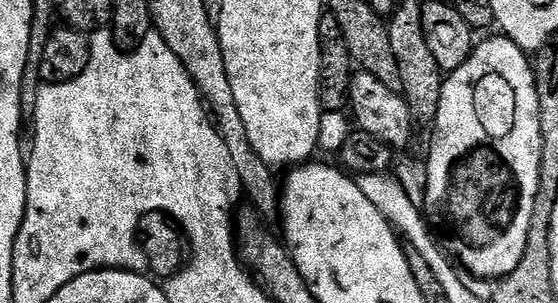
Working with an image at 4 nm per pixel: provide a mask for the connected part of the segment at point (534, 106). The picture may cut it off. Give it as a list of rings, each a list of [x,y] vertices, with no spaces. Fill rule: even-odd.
[[[499,37],[488,38],[481,46],[479,43],[466,64],[445,77],[434,123],[436,131],[426,157],[428,192],[423,205],[427,217],[452,237],[451,253],[458,262],[460,257],[459,265],[476,278],[493,280],[514,272],[518,260],[522,260],[522,252],[526,252],[526,235],[530,232],[530,216],[534,216],[542,160],[542,128],[533,63],[511,38]]]

